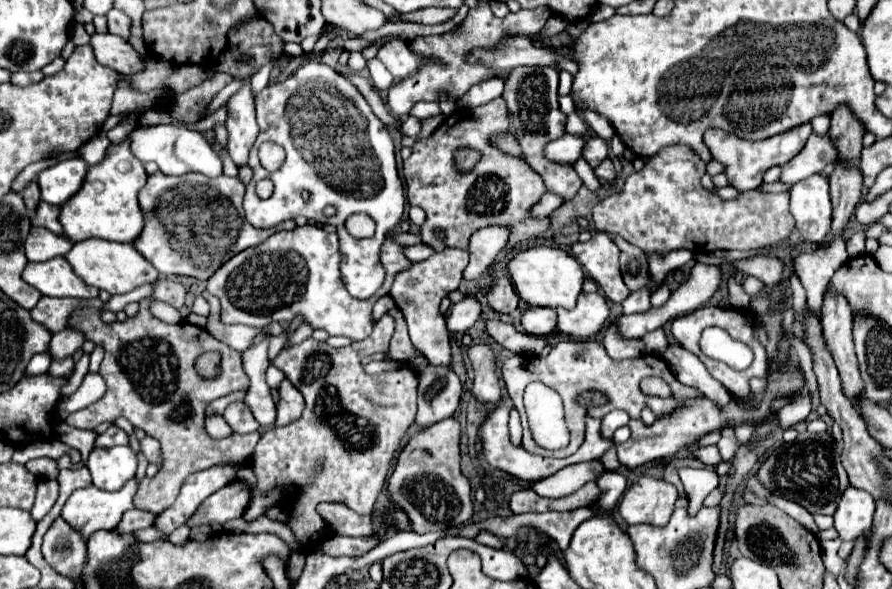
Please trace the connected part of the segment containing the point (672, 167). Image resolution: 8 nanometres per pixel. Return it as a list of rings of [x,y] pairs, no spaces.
[[[666,145],[644,169],[634,171],[624,189],[604,197],[592,209],[592,221],[598,231],[620,235],[646,255],[666,255],[674,249],[696,253],[714,253],[716,249],[750,251],[770,247],[788,239],[794,229],[794,217],[788,209],[790,193],[746,191],[734,201],[724,201],[716,193],[702,187],[700,177],[706,163],[688,145]]]

